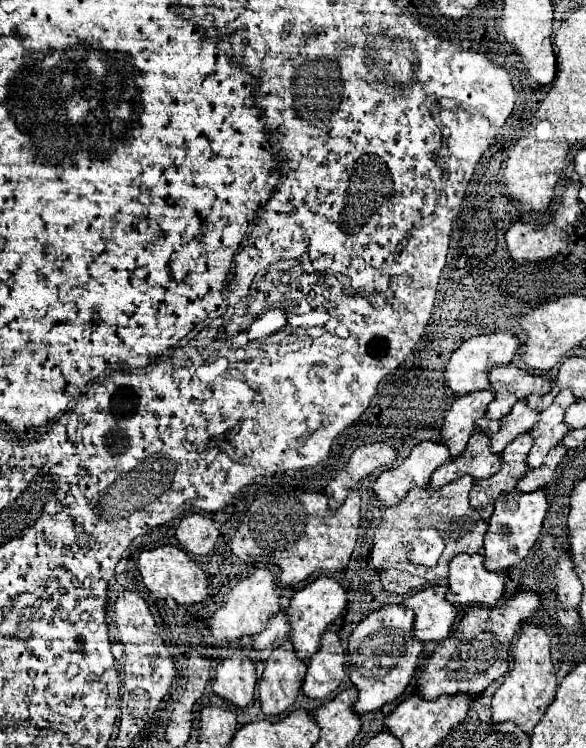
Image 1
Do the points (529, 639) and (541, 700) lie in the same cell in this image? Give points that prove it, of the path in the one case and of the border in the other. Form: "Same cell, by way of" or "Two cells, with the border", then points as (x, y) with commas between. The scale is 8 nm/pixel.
Same cell, by way of (546, 666), (546, 676), (547, 695)

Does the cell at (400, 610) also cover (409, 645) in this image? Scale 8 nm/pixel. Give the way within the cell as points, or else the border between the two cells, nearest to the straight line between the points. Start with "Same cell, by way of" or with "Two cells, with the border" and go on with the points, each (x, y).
Same cell, by way of (405, 627)

